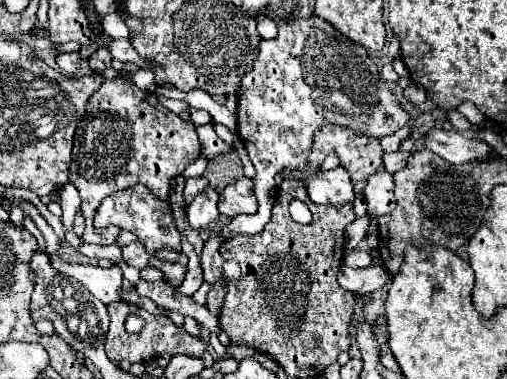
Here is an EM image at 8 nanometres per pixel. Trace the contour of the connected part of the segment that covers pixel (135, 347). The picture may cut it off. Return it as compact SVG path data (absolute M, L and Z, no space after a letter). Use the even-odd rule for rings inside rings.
M114 302L108 306L108 316L110 316L110 328L108 328L108 334L106 334L106 356L110 362L120 362L120 360L128 360L128 362L150 362L150 360L156 360L160 354L186 354L186 356L194 356L194 358L200 358L204 354L204 350L208 348L202 340L190 336L184 328L178 328L172 320L168 320L166 316L154 316L138 306L132 306L132 304L126 304L126 302ZM130 314L136 314L140 316L146 324L144 328L138 332L138 334L128 334L124 330L124 322Z

